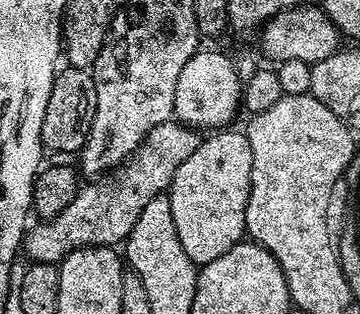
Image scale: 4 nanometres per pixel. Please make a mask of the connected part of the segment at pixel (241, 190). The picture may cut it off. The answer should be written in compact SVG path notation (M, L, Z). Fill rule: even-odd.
M225 128L210 133L201 146L195 148L195 153L179 164L179 172L175 172L167 191L171 200L171 216L175 220L175 232L179 232L179 244L183 244L183 252L187 252L187 256L191 256L198 267L206 266L211 260L219 260L223 252L246 237L245 213L251 188L251 144L245 133L233 129Z

